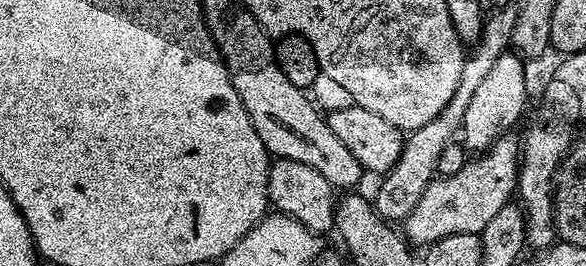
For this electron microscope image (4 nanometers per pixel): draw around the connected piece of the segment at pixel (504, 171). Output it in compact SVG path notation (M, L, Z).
M514 134L501 136L484 154L467 159L463 168L456 170L451 176L438 176L430 181L430 185L420 194L420 202L408 214L404 221L404 236L411 245L429 246L440 238L448 238L448 234L480 234L486 225L502 207L511 203L518 186L518 170L520 167L520 140Z

